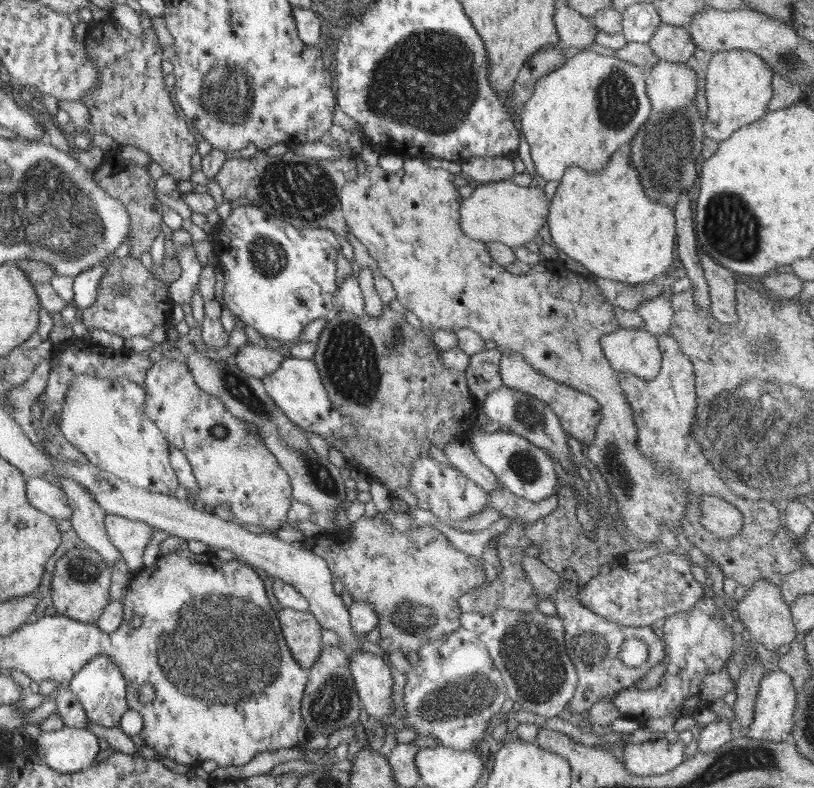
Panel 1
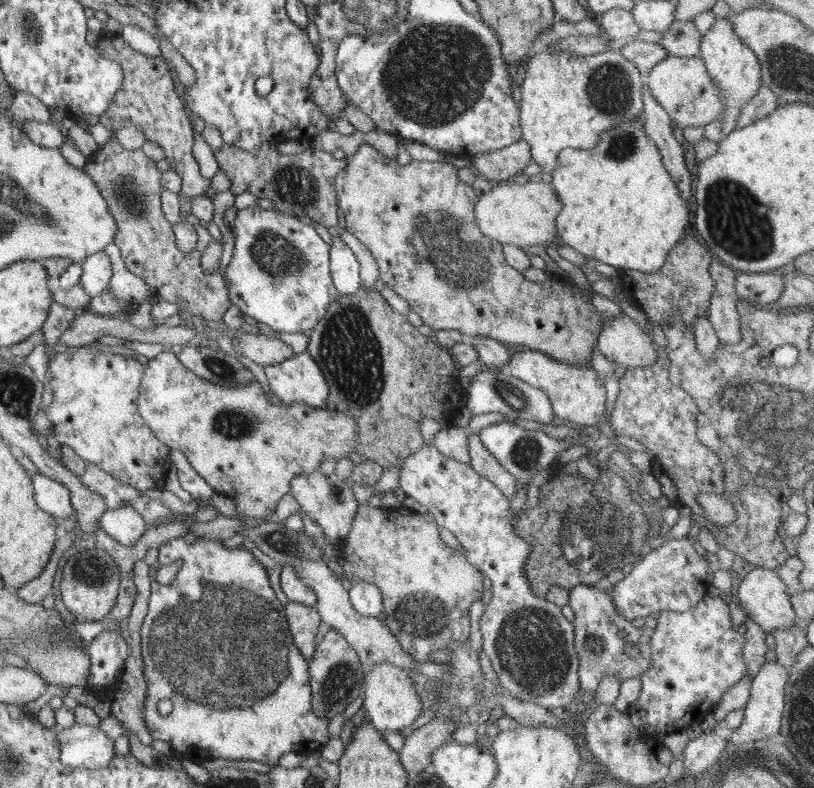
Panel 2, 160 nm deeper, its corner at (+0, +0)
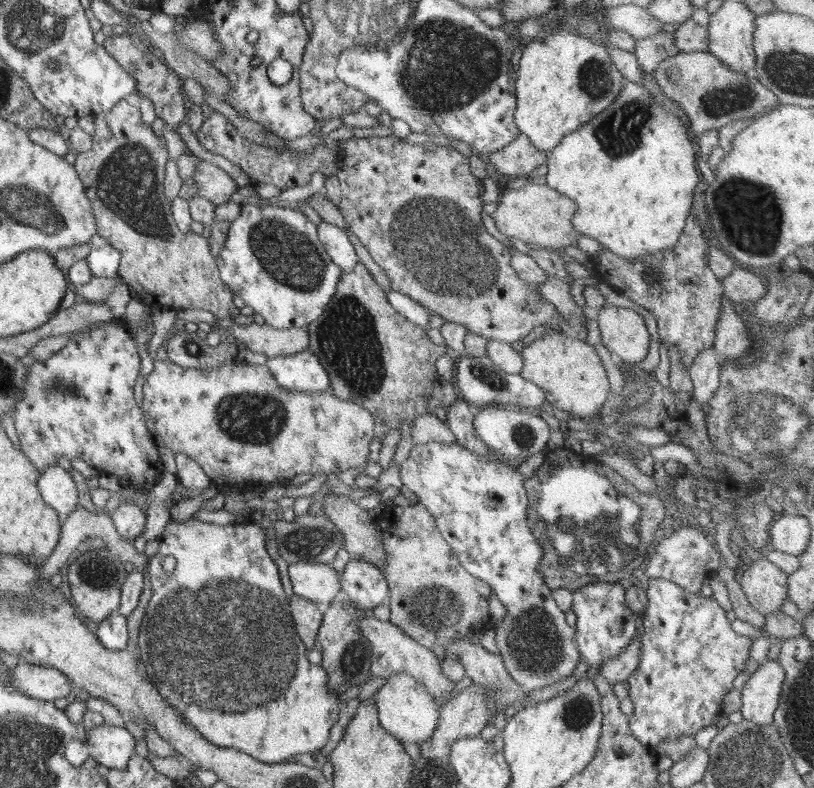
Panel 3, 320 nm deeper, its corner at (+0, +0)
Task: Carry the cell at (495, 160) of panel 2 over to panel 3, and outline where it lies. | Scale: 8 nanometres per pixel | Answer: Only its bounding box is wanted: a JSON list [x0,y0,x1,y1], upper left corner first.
[489,133,547,177]

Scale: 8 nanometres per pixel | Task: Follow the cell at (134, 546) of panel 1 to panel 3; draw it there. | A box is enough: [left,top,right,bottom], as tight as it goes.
[110,502,146,541]

